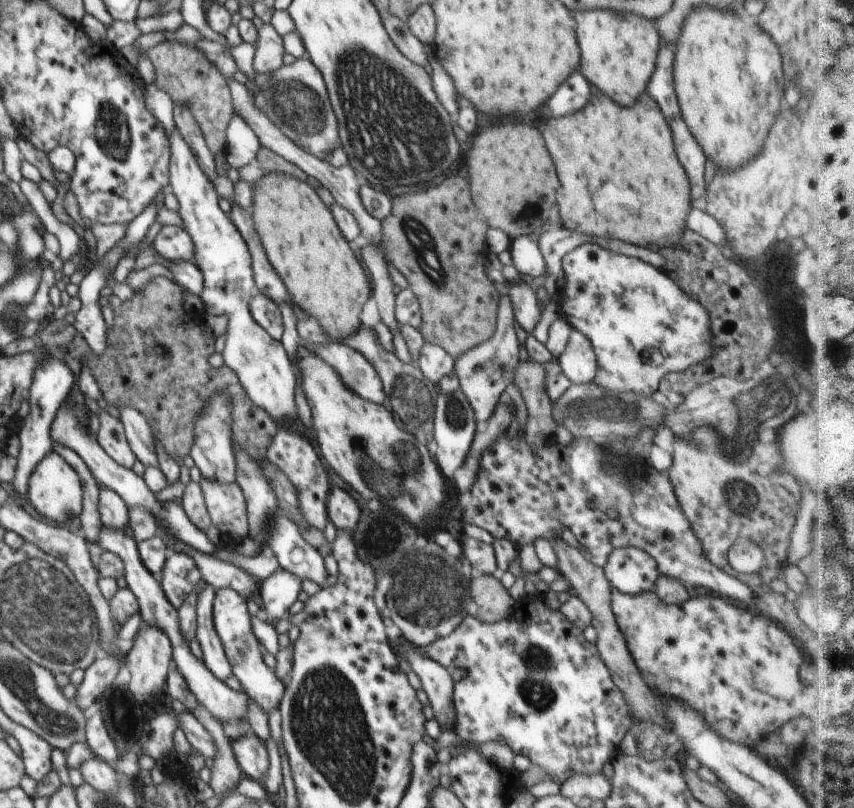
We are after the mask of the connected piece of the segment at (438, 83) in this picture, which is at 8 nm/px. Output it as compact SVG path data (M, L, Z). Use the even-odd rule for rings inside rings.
M428 45L425 46L425 51L429 56L429 64L432 66L432 82L433 89L438 97L438 100L442 102L442 106L450 112L450 116L456 116L458 114L459 96L455 89L453 80L448 76L448 73L442 68L442 65L434 56L434 48Z

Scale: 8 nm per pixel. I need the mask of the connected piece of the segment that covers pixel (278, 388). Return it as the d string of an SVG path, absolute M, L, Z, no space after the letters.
M175 127L170 134L171 159L169 164L169 189L179 202L179 213L183 218L184 230L192 237L195 246L194 264L198 265L204 277L204 288L199 294L204 311L214 316L228 316L227 334L225 348L222 355L226 366L236 372L241 385L250 397L250 400L265 410L276 422L292 422L292 418L298 417L296 407L296 370L293 363L288 359L288 354L280 341L272 338L264 328L262 328L249 312L249 301L255 293L255 280L253 279L253 266L251 254L246 244L245 238L234 226L232 219L225 214L218 205L218 197L214 183L208 175L200 168L197 156L192 152L187 140L180 134Z

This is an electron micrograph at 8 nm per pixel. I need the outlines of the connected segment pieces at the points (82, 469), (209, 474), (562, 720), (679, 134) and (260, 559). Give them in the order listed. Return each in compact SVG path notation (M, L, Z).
M53 445L53 450L64 457L64 460L74 467L83 482L83 511L81 512L81 528L84 530L88 543L96 543L103 526L99 513L99 486L95 476L86 466L81 456L68 447Z
M218 394L208 399L207 404L203 407L198 420L195 420L194 440L190 448L189 455L192 457L194 464L200 469L204 479L209 481L218 481L219 483L236 483L234 440L231 432L231 410L229 405L230 399L224 394Z
M543 600L530 602L524 610L516 611L508 617L496 622L479 620L478 617L466 615L461 623L448 636L437 638L434 642L423 647L416 647L416 651L423 654L427 659L432 659L441 667L451 671L455 668L464 668L467 676L458 683L453 684L453 701L455 704L455 733L464 741L482 744L488 741L498 741L507 744L515 755L527 756L532 763L547 770L552 778L552 784L559 787L572 774L594 774L603 770L606 762L612 760L618 752L622 739L628 729L634 724L634 718L630 714L628 705L621 690L614 684L606 663L601 659L597 646L590 643L584 637L582 629L571 623L560 609L548 607Z
M681 116L672 118L670 128L674 132L676 154L691 184L691 200L696 200L706 194L707 185L704 183L706 166L704 164L706 164L707 156Z
M218 546L210 555L218 560L243 568L260 582L268 578L279 567L278 559L274 554L260 552L256 556L247 557L238 551L225 550Z

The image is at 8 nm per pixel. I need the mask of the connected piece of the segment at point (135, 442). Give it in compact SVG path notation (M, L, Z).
M120 407L120 420L132 452L145 467L158 467L154 430L146 416L133 407Z

